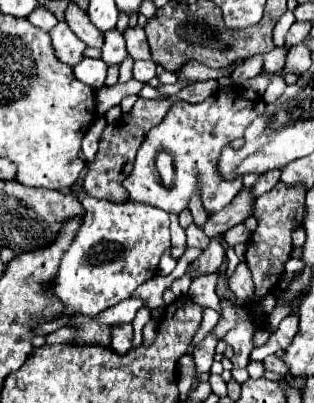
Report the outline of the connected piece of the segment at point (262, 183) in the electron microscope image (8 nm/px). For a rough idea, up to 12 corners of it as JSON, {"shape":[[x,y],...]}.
{"shape":[[267,171],[251,185],[251,195],[257,199],[261,193],[277,185],[281,171]]}

